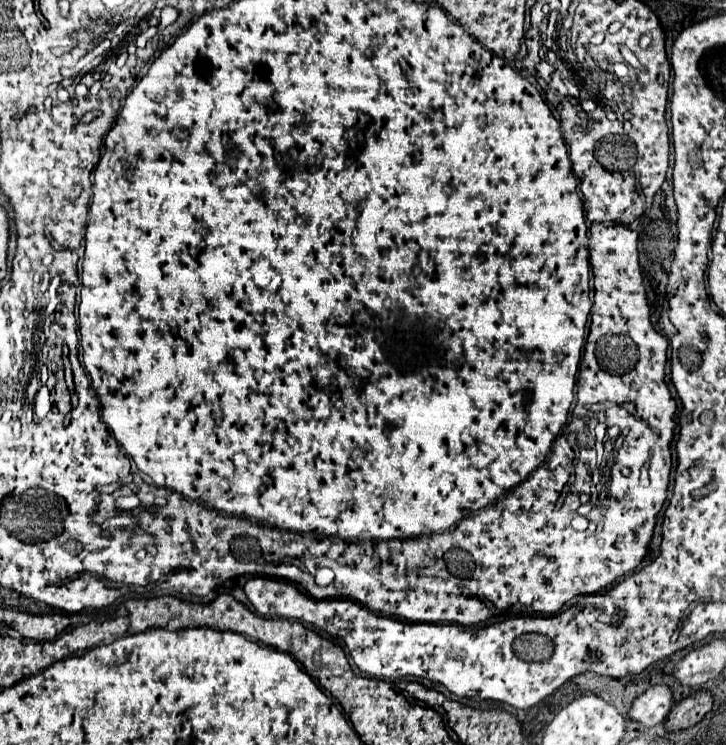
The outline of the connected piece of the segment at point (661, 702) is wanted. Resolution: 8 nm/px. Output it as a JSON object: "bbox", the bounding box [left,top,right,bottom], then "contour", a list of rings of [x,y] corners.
{"bbox":[627,686,673,728],"contour":[[[653,686],[633,702],[627,718],[631,722],[641,724],[643,728],[651,728],[665,720],[671,706],[673,706],[671,690],[667,686]]]}

